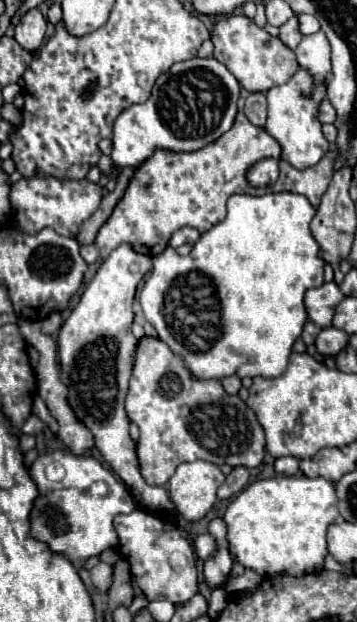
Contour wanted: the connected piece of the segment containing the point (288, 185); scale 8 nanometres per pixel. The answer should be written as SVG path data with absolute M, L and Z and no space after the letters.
M330 148L322 160L316 166L310 166L306 170L296 170L294 166L290 166L288 162L280 162L280 176L276 180L276 184L272 186L272 192L296 192L296 194L304 194L312 206L320 204L322 194L326 192L332 174L334 174L334 162L338 150Z

